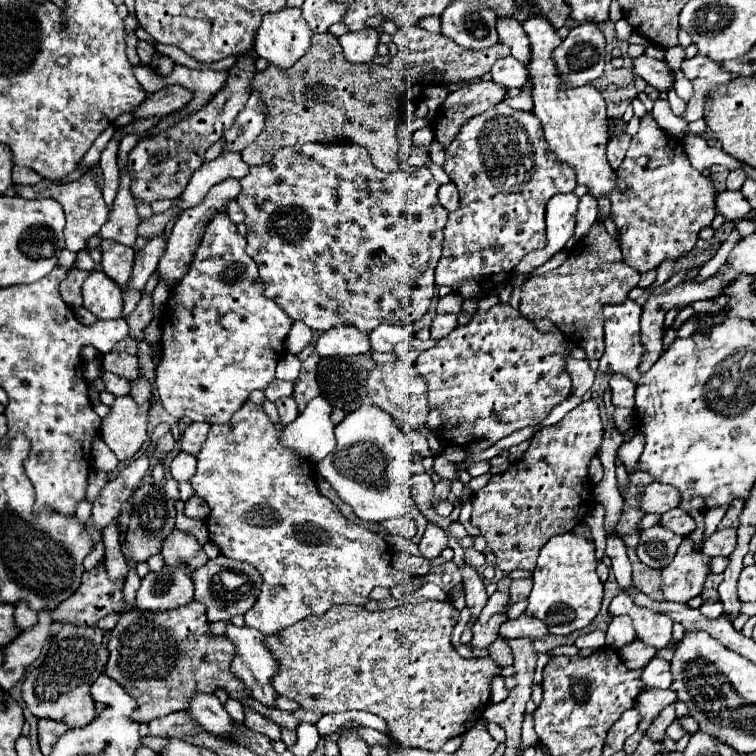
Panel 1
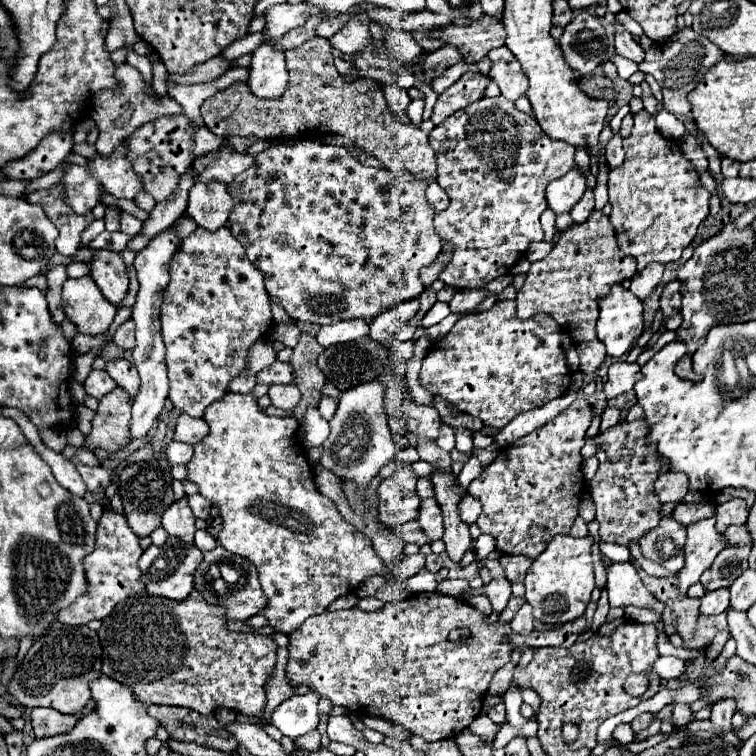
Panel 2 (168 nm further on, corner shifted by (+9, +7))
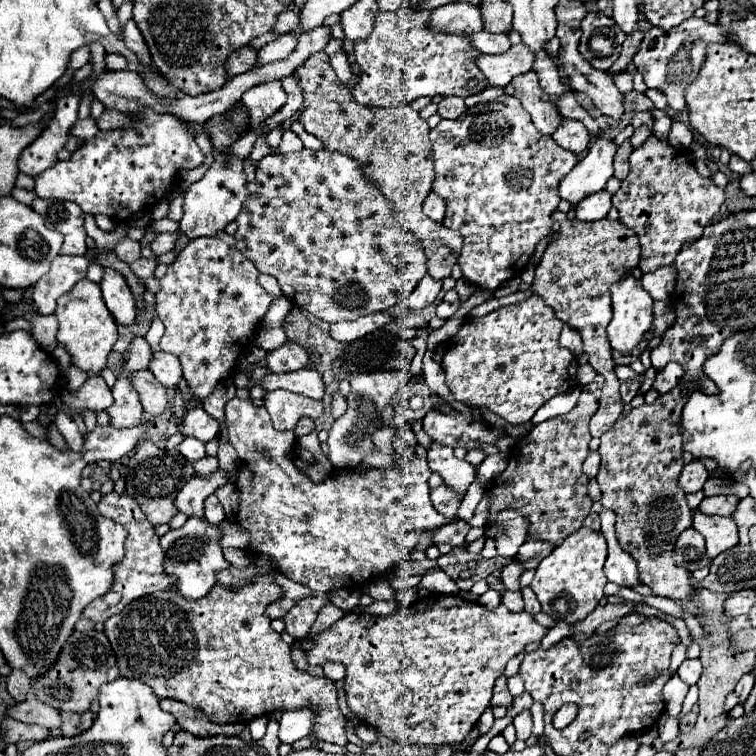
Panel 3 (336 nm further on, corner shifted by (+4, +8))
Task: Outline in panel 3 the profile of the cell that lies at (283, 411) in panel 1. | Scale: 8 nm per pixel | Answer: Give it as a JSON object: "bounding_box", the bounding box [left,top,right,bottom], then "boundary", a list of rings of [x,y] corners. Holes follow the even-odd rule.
{"bounding_box":[263,391,325,431],"boundary":[[[271,391],[265,395],[263,401],[271,415],[275,431],[293,431],[299,419],[317,419],[325,411],[323,401],[315,401],[311,397],[291,391]]]}

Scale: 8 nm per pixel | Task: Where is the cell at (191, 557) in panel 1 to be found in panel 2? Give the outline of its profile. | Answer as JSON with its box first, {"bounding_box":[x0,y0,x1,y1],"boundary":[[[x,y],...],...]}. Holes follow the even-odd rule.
{"bounding_box":[162,498,194,544],"boundary":[[[186,498],[174,502],[164,514],[162,514],[162,528],[168,532],[170,538],[180,538],[186,544],[194,544],[194,516],[188,508]]]}

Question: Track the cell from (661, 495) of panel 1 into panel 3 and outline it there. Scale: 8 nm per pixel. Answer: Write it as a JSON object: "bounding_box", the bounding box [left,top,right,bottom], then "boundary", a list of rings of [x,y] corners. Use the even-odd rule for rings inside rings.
{"bounding_box":[679,459,709,493],"boundary":[[[695,459],[695,461],[691,461],[689,465],[683,467],[681,477],[679,477],[679,485],[681,485],[687,493],[695,493],[695,491],[699,491],[699,489],[705,485],[707,479],[709,479],[709,471],[705,469],[703,461]]]}

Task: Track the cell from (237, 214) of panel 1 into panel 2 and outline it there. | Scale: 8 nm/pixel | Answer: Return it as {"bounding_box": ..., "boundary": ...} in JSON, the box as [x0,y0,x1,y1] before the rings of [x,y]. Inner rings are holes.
{"bounding_box":[186,182,234,230],"boundary":[[[198,182],[190,188],[190,200],[186,210],[190,212],[190,218],[198,222],[198,226],[204,226],[208,230],[218,230],[220,226],[226,226],[232,206],[234,200],[228,194],[226,184]]]}

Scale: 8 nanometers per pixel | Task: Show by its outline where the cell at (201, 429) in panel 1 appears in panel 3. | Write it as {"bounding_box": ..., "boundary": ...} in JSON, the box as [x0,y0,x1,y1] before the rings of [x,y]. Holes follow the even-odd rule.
{"bounding_box":[181,405,219,443],"boundary":[[[195,405],[187,411],[181,425],[181,433],[207,443],[219,435],[219,423],[211,415],[207,415],[207,411],[201,405]]]}

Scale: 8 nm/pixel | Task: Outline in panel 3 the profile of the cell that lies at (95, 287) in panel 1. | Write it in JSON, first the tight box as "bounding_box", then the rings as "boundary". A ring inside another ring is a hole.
{"bounding_box":[55,281,117,375],"boundary":[[[79,281],[67,295],[57,299],[55,317],[59,319],[57,343],[71,355],[71,363],[85,371],[87,375],[101,375],[107,367],[107,357],[117,341],[117,323],[105,307],[101,289],[93,281]]]}

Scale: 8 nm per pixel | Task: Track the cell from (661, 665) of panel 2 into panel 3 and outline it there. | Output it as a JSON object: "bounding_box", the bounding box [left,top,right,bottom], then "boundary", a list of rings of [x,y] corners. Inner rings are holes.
{"bounding_box":[677,659,701,685],"boundary":[[[685,659],[683,665],[677,669],[677,675],[687,683],[695,685],[701,677],[701,661],[699,659]]]}

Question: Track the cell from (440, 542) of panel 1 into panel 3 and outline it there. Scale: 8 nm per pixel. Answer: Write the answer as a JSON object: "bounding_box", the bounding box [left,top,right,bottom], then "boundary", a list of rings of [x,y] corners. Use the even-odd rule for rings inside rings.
{"bounding_box":[431,483,463,515],"boundary":[[[441,483],[439,487],[431,489],[431,501],[435,505],[435,509],[441,513],[441,515],[455,515],[455,511],[459,509],[461,505],[461,499],[463,495],[461,493],[455,493],[451,487],[447,487],[445,483]]]}

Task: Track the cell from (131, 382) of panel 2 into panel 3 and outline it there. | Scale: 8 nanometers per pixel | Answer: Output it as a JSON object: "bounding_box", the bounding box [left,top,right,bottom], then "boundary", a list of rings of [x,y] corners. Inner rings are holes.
{"bounding_box":[133,369,169,417],"boundary":[[[147,369],[147,371],[137,371],[133,377],[133,387],[137,389],[139,393],[139,399],[141,399],[141,405],[145,409],[145,413],[157,417],[165,411],[169,399],[167,399],[167,389],[153,377],[153,373]]]}

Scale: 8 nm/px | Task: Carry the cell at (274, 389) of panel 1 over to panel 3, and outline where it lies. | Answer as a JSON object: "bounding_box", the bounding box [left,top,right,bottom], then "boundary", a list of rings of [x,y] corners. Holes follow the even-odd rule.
{"bounding_box":[265,339,309,373],"boundary":[[[287,339],[281,347],[269,351],[265,361],[267,361],[269,371],[289,373],[289,371],[299,371],[299,369],[307,367],[309,357],[307,357],[307,351],[299,343]]]}

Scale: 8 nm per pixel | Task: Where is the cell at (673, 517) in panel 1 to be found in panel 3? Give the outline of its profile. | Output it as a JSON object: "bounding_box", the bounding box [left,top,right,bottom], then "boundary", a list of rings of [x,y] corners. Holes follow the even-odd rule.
{"bounding_box":[699,495,739,515],"boundary":[[[717,495],[717,497],[705,497],[699,509],[707,515],[733,515],[737,509],[739,497],[735,495]]]}

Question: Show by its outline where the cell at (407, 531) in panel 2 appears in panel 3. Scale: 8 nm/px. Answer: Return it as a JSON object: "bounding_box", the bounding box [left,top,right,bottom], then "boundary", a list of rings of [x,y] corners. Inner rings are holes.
{"bounding_box":[433,521,471,547],"boundary":[[[465,521],[449,523],[447,527],[441,527],[441,531],[435,531],[435,535],[433,535],[435,545],[439,545],[439,543],[449,543],[451,547],[461,545],[461,543],[465,543],[465,535],[469,533],[469,529],[471,529],[471,525]]]}

